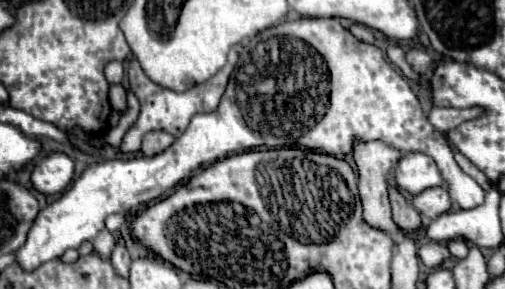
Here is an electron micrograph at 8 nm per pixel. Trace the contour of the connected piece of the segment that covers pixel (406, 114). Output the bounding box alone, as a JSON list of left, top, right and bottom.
[16,18,484,272]

